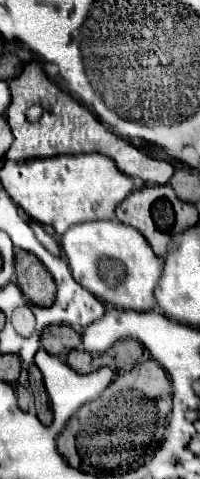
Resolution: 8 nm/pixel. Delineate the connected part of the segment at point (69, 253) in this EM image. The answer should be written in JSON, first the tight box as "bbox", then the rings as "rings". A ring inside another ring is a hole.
{"bbox":[61,221,163,313],"rings":[[[91,221],[73,225],[61,237],[61,247],[75,281],[95,293],[99,301],[117,309],[131,309],[139,313],[155,309],[157,303],[153,291],[161,277],[163,265],[147,241],[143,241],[143,235],[135,233],[129,225],[119,225],[119,221]]]}

